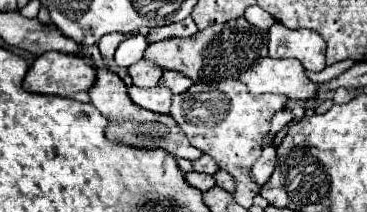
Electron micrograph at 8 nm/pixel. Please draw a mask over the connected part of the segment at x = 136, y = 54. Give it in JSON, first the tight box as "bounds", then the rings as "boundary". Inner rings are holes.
{"bounds":[114,36,148,68],"boundary":[[[138,36],[138,38],[128,38],[128,40],[124,40],[124,42],[116,48],[114,62],[116,62],[118,66],[128,68],[128,66],[136,64],[136,62],[144,56],[146,46],[148,46],[148,42],[146,42],[144,38],[140,38],[140,36]]]}

